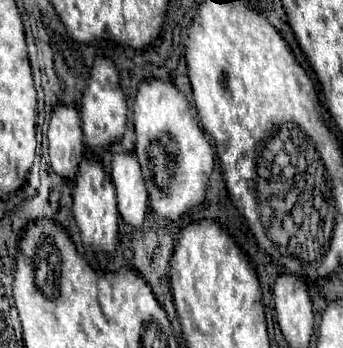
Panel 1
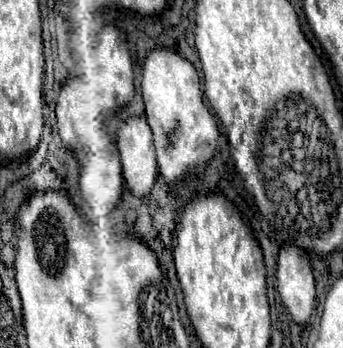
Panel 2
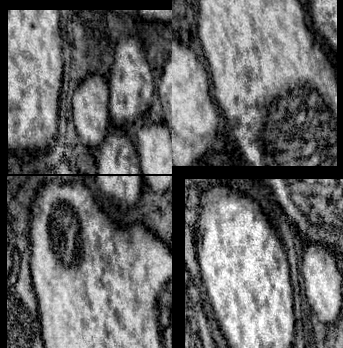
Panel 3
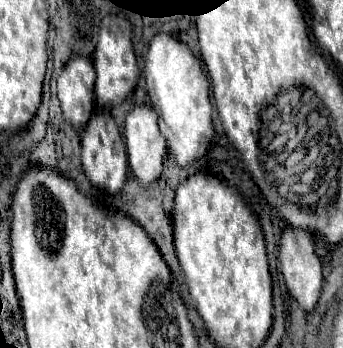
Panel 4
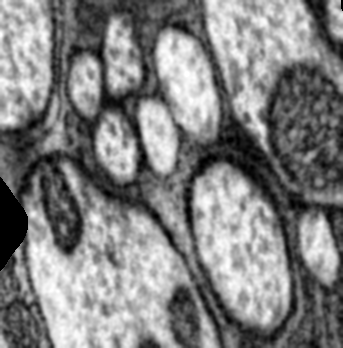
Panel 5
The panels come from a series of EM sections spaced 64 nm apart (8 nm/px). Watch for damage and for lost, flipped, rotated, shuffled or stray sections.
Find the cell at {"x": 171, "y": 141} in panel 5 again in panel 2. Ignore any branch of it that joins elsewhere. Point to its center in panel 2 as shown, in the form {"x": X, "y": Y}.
{"x": 136, "y": 146}

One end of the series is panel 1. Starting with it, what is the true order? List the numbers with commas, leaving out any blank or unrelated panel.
1, 2, 3, 4, 5

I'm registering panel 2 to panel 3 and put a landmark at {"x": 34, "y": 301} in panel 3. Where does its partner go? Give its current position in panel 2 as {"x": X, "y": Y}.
{"x": 17, "y": 302}

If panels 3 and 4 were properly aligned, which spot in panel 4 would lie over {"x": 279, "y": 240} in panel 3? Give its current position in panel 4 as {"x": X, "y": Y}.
{"x": 256, "y": 235}

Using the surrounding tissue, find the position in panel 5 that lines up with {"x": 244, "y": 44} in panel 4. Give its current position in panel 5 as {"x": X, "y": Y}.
{"x": 249, "y": 37}

